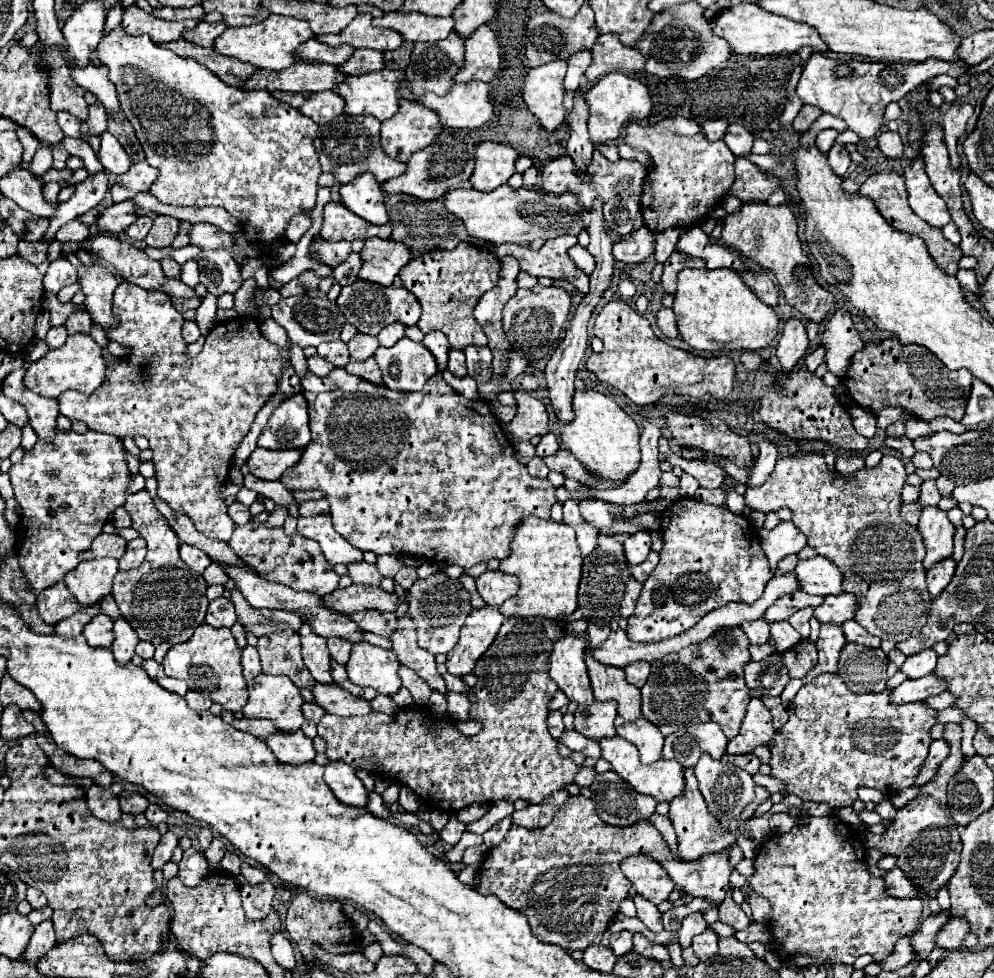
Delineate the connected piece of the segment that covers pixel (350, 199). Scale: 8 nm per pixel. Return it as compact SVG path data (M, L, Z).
M367 172L363 176L355 176L355 180L343 184L339 188L339 196L341 196L341 204L345 204L345 208L349 208L359 218L363 218L371 224L389 222L389 216L387 216L387 210L383 204L385 196L383 196L381 186L375 180L375 176L371 176Z

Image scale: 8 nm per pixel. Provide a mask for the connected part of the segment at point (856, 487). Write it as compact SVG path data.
M809 452L803 456L779 458L771 476L761 486L749 486L745 492L745 504L751 510L791 510L791 520L807 536L807 544L819 556L825 556L835 566L839 566L843 574L843 590L851 592L859 600L855 620L879 640L891 640L895 644L909 640L923 630L931 606L923 568L923 538L919 536L917 526L911 526L899 516L901 490L905 480L907 472L897 456L883 456L875 468L861 468L853 476L843 476L831 470L821 454Z

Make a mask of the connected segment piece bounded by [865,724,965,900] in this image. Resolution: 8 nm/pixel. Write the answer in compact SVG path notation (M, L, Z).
M945 724L943 740L949 744L949 756L939 766L935 778L921 786L919 796L911 800L907 806L897 810L891 824L885 828L883 836L873 836L873 832L865 832L865 846L877 848L883 856L897 856L897 868L905 872L909 880L919 888L921 900L937 898L937 892L945 888L955 874L955 868L959 864L961 854L961 838L959 838L959 826L955 820L951 820L951 812L947 808L947 784L955 772L959 772L959 766L963 766L965 756L961 752L961 726L959 724Z

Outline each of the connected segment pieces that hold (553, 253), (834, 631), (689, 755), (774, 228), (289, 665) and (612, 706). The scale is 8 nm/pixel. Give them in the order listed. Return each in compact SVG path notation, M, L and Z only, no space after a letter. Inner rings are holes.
M559 236L547 240L541 248L527 248L517 244L491 246L497 258L513 256L519 260L521 270L533 276L551 280L569 280L579 292L589 290L589 276L573 262L567 262L567 250L578 243L577 236Z
M821 624L821 634L817 640L817 650L819 650L819 662L817 666L805 676L805 682L809 682L811 678L819 676L821 672L831 672L837 674L837 660L839 660L839 652L845 646L845 636L841 626L835 624Z
M707 722L707 724L695 724L685 730L679 730L665 738L663 746L663 758L677 760L681 766L691 768L699 760L699 752L711 754L715 760L719 760L725 754L727 738L721 732L719 724Z
M745 202L737 212L727 214L721 240L741 256L751 258L763 268L771 270L777 276L779 288L785 294L787 304L797 308L807 320L821 322L825 314L833 310L835 298L813 278L811 268L807 266L805 252L801 250L801 242L797 238L797 220L785 204L769 206L765 202Z
M293 630L273 632L259 638L257 644L265 674L285 674L297 688L313 688L315 680L301 658L299 634Z
M615 700L593 702L591 706L579 706L575 710L573 728L591 740L613 738L615 736L615 726L613 726L615 716L617 716Z

